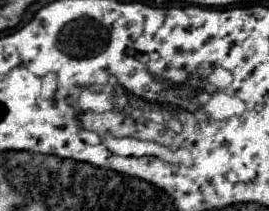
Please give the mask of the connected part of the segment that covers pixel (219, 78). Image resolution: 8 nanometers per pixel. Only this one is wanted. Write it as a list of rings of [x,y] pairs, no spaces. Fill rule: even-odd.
[[[214,67],[212,73],[207,77],[207,81],[213,84],[216,87],[229,87],[234,83],[234,75],[228,71],[228,69],[224,69],[224,67]]]

